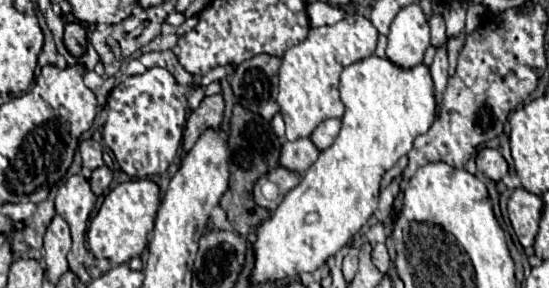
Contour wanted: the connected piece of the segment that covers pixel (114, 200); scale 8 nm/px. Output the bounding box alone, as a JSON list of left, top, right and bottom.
[88,180,160,264]

